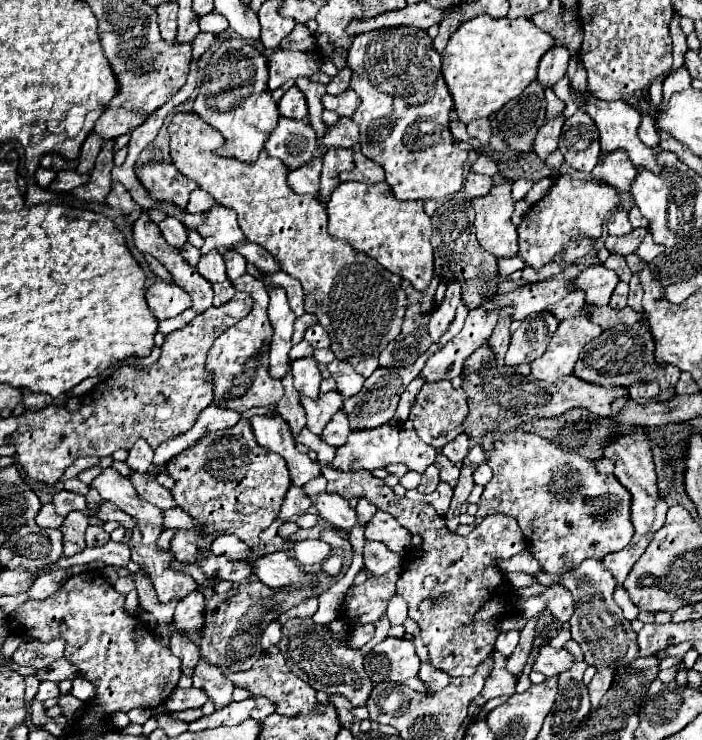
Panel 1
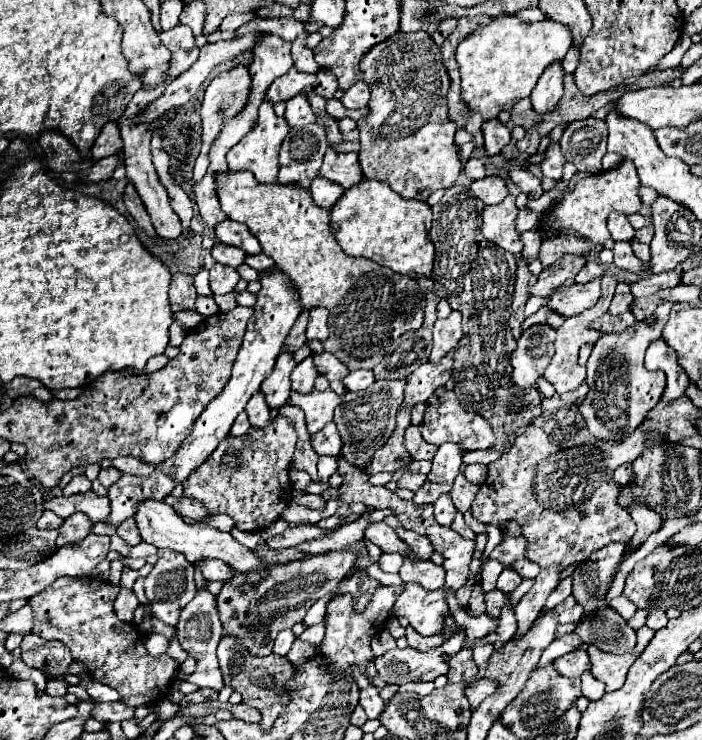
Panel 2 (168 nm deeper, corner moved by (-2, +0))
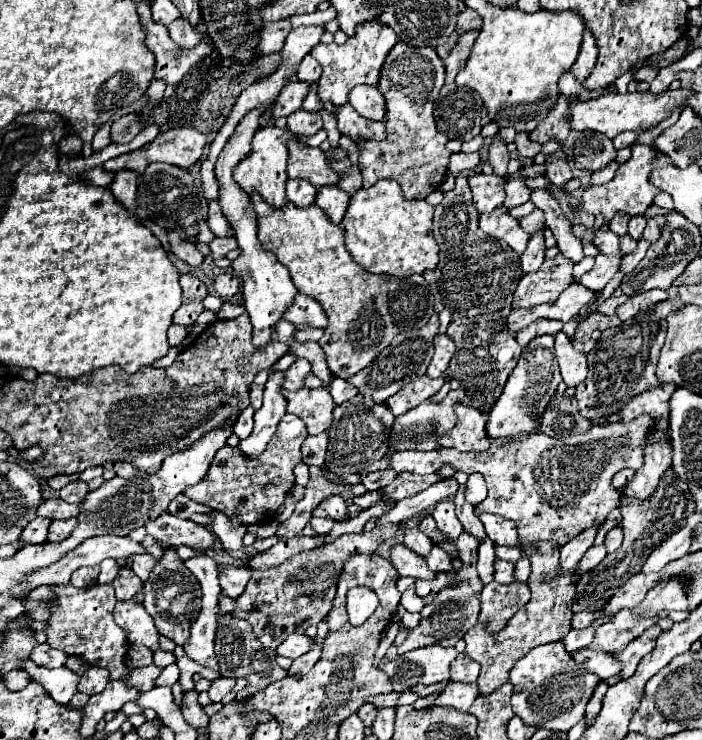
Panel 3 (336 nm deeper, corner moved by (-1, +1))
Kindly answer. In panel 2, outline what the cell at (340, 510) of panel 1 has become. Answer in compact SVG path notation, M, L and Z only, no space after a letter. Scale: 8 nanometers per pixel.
M385 522L369 524L369 528L365 530L365 538L371 540L373 544L377 544L383 554L401 554L401 556L407 556L407 558L415 560L413 550Z

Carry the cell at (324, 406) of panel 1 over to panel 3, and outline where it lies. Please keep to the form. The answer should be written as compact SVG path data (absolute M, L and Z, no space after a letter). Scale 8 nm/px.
M302 387L298 391L284 391L284 397L288 399L288 413L296 413L306 423L310 435L328 431L332 425L334 403L326 387Z

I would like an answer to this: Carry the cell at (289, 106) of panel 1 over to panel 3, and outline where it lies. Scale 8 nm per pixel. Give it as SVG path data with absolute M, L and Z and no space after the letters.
M306 109L294 111L292 115L288 115L288 129L294 135L312 135L312 133L316 133L316 131L322 129L320 113L306 111Z

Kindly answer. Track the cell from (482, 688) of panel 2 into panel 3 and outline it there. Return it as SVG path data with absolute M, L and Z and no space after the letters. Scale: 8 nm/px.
M448 683L448 687L440 693L434 705L450 705L458 711L468 711L478 695L480 691L476 683Z

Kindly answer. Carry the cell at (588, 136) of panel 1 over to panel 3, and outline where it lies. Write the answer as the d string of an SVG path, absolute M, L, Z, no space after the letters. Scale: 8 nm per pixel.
M570 131L562 143L562 151L574 163L580 163L586 171L600 171L616 159L616 149L610 139L604 139L598 131Z

